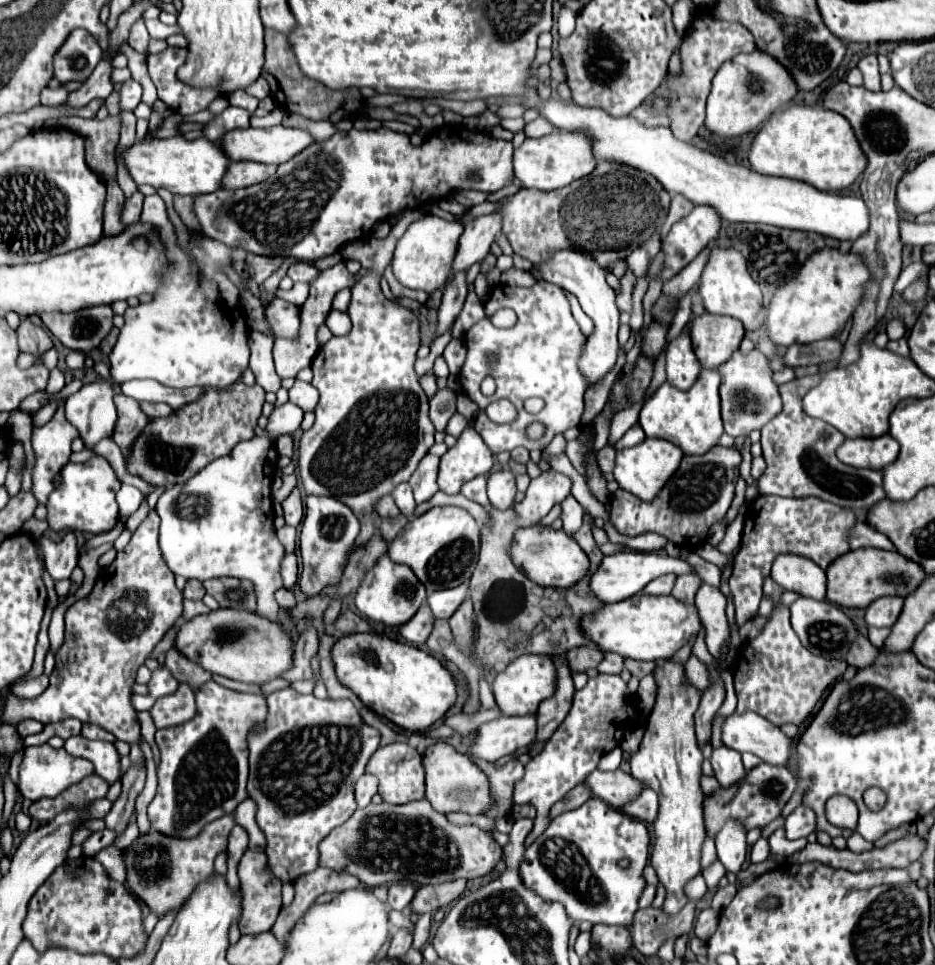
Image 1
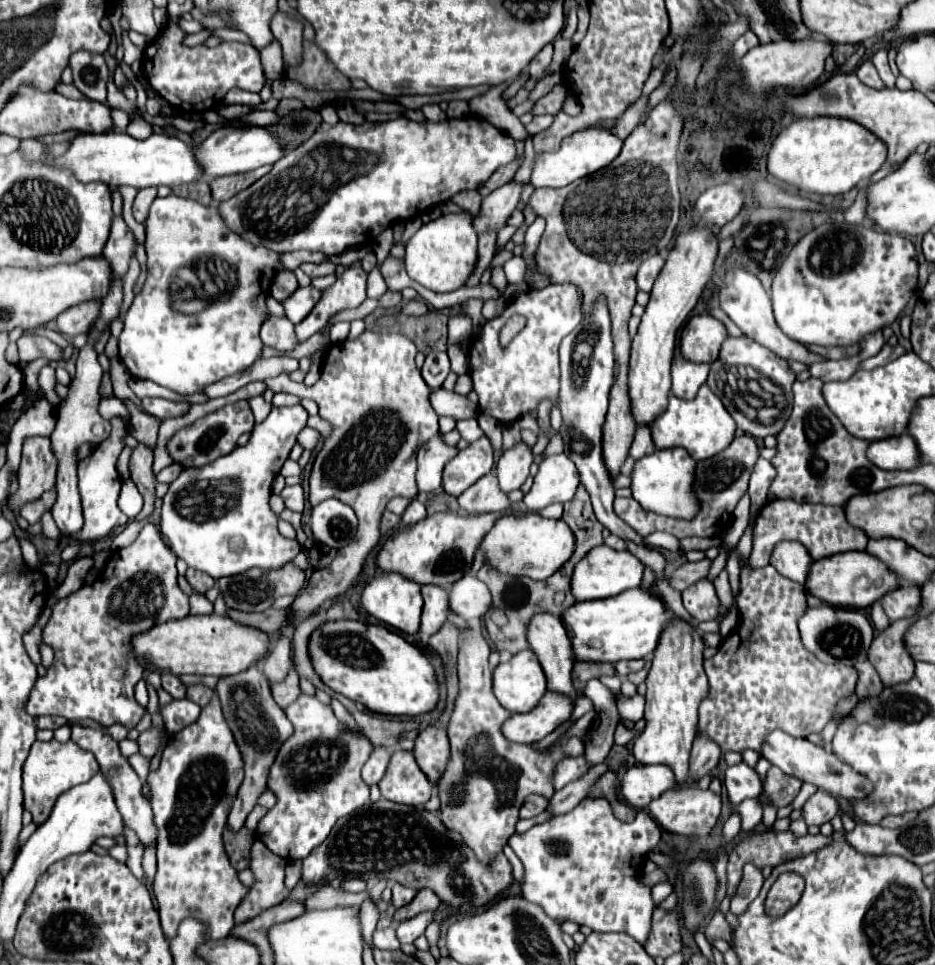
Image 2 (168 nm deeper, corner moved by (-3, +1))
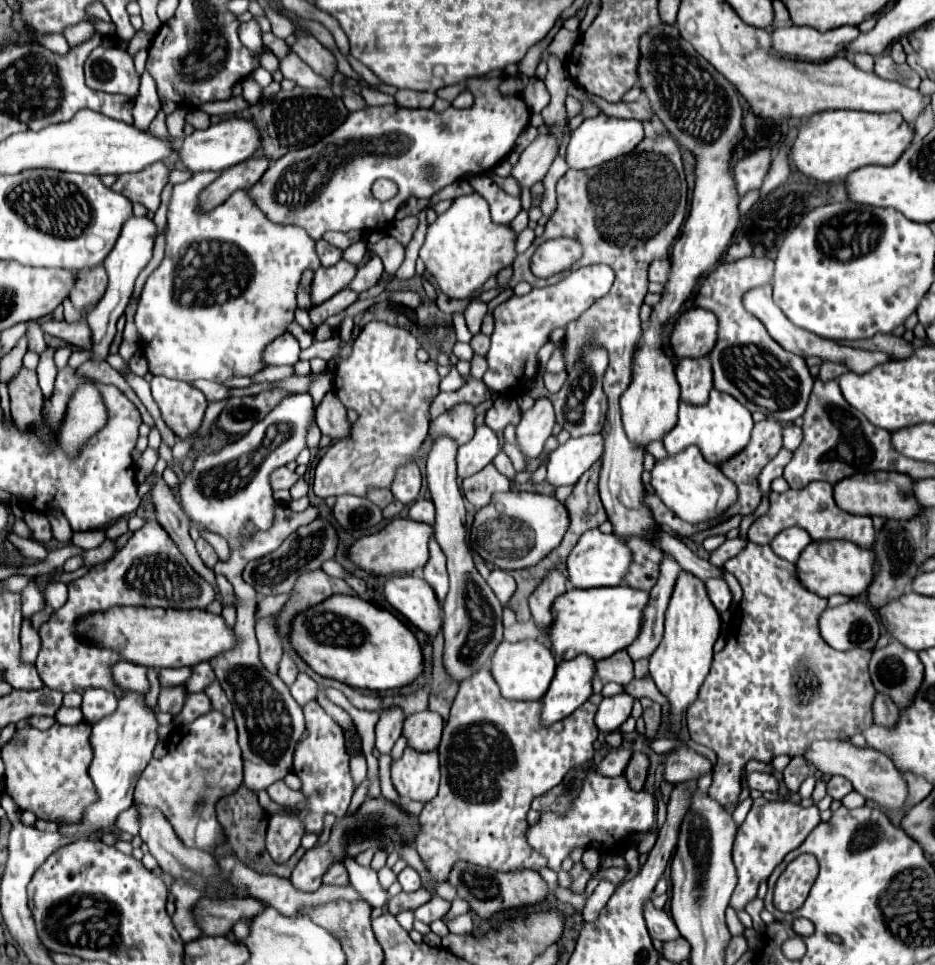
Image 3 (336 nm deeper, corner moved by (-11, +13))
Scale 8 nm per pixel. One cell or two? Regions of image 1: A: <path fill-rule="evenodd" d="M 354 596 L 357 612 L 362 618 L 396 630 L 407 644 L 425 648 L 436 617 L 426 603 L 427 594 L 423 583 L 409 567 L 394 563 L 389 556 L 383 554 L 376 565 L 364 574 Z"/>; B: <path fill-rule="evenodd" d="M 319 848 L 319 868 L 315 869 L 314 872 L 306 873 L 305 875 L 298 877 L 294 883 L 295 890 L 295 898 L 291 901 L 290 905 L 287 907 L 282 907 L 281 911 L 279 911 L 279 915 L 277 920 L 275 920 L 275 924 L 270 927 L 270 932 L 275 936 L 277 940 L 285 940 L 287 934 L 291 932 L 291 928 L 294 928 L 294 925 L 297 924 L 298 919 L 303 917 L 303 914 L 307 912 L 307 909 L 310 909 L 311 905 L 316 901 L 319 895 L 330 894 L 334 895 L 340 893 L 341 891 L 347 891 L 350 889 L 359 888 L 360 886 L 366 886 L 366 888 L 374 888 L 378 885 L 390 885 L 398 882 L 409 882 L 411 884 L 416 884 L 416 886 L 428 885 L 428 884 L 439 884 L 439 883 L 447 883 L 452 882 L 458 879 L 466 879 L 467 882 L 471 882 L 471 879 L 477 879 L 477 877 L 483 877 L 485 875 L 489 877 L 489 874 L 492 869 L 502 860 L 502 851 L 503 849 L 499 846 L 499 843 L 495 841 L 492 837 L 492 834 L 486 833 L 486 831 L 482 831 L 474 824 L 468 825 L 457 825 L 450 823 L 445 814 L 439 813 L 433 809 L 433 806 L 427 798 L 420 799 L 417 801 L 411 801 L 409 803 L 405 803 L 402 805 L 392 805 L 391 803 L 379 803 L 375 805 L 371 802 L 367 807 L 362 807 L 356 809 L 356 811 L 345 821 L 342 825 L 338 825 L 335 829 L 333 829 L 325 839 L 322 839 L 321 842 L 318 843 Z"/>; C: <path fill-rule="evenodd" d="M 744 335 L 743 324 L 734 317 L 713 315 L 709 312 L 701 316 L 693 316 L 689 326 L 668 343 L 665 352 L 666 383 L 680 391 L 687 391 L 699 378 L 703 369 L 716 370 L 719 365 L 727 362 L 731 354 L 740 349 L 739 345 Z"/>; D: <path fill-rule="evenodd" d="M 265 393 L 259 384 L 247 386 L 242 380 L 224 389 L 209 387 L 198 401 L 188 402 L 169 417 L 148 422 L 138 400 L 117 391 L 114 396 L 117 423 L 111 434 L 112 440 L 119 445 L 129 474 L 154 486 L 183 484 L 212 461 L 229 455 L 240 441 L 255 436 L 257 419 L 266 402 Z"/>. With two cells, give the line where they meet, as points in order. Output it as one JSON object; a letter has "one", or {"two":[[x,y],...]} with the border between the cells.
{"A":{"two":[[425,601],[412,617],[395,629]]},"B":{"two":[[319,866],[353,874],[362,885]]},"C":{"two":[[689,326],[688,336],[692,350],[695,358],[704,368]]},"D":{"two":[[148,422],[134,440],[127,460]]}}

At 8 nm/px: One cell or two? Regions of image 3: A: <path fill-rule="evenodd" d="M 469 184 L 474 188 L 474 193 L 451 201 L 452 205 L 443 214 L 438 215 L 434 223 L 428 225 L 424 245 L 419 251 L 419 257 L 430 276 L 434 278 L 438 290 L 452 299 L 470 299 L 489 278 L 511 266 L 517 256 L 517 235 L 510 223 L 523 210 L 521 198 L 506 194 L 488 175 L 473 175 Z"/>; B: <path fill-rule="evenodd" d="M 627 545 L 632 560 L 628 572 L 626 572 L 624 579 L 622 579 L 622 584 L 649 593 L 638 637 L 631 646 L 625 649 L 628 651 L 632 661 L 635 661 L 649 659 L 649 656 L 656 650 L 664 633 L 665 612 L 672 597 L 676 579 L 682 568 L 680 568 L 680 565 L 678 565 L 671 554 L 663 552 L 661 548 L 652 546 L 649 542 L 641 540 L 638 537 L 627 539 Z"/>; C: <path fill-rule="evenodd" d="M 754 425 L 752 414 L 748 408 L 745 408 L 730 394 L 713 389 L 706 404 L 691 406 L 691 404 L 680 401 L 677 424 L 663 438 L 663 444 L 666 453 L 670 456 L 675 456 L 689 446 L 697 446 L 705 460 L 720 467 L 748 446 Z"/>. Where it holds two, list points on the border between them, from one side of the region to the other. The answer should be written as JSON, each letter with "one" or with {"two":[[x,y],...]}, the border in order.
{"A":{"two":[[475,192],[487,202],[490,217],[494,221],[509,224]]},"B":{"two":[[663,552],[658,565],[659,573],[657,579],[649,592]]},"C":"one"}

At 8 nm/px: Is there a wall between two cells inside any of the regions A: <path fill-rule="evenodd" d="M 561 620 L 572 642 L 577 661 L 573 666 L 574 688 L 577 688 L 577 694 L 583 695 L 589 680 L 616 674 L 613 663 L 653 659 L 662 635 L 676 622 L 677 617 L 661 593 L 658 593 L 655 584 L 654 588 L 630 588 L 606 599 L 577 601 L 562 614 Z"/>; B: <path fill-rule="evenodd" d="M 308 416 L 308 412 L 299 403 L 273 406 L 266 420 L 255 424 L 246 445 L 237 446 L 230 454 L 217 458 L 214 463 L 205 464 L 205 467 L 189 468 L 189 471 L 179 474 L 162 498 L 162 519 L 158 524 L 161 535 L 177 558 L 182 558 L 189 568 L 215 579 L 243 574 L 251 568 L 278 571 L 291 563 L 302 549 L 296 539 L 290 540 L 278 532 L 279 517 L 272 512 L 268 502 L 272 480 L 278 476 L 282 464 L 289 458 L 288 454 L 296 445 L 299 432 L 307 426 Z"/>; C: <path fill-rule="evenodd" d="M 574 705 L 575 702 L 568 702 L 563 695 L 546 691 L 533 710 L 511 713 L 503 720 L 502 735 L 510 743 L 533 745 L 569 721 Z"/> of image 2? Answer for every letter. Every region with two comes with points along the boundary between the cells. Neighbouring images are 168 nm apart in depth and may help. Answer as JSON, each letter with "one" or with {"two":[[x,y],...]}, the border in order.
{"A":{"two":[[577,661],[579,659],[601,660],[612,663]]},"B":"one","C":"one"}

